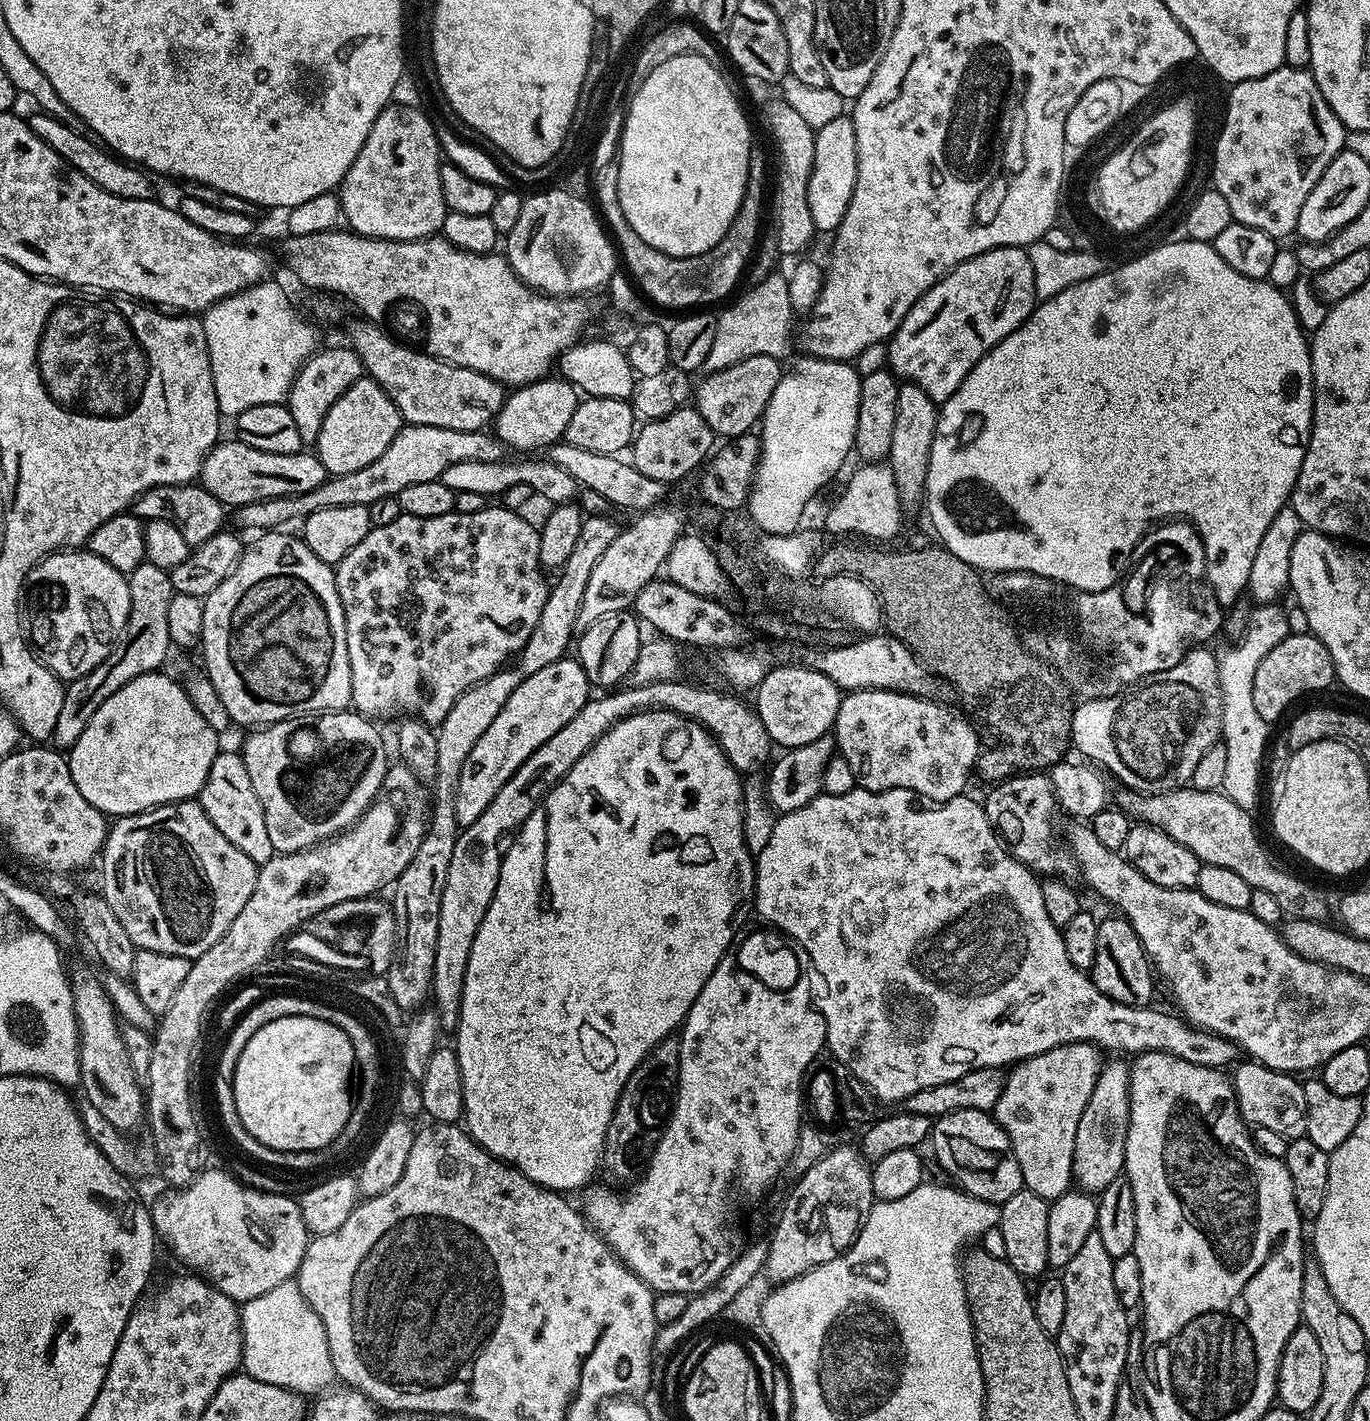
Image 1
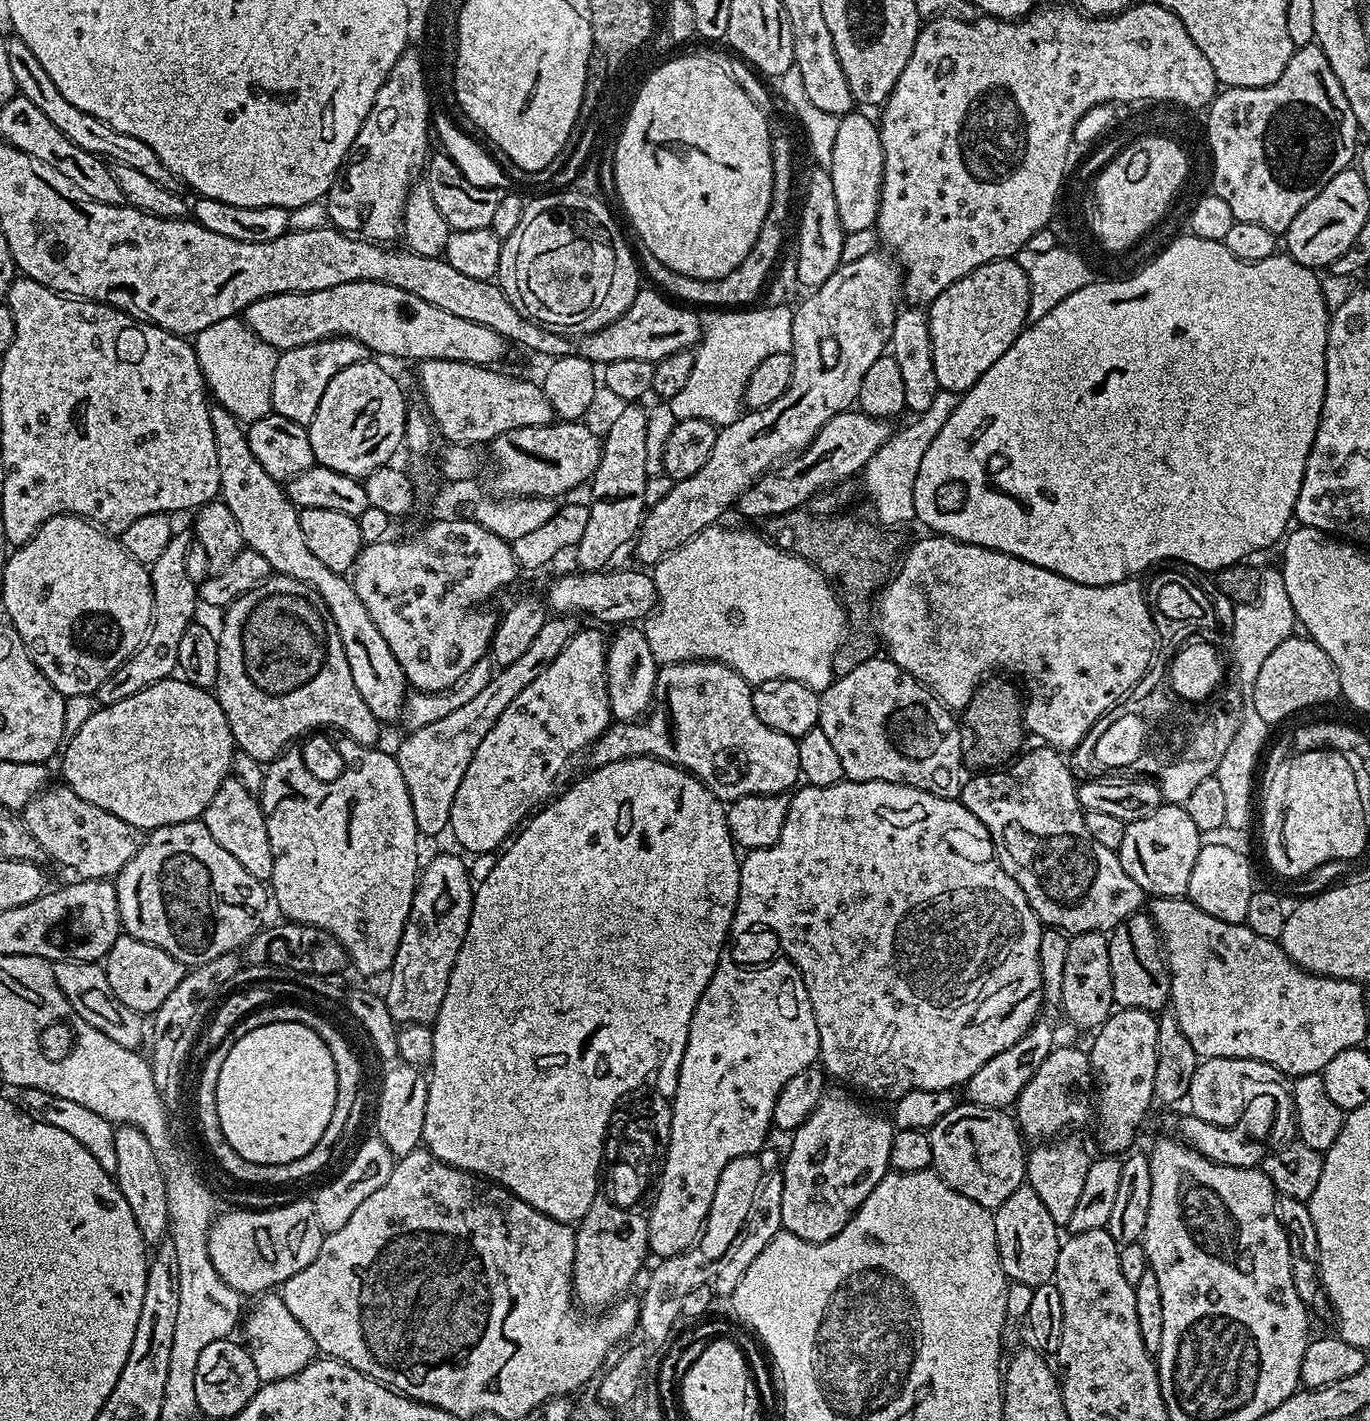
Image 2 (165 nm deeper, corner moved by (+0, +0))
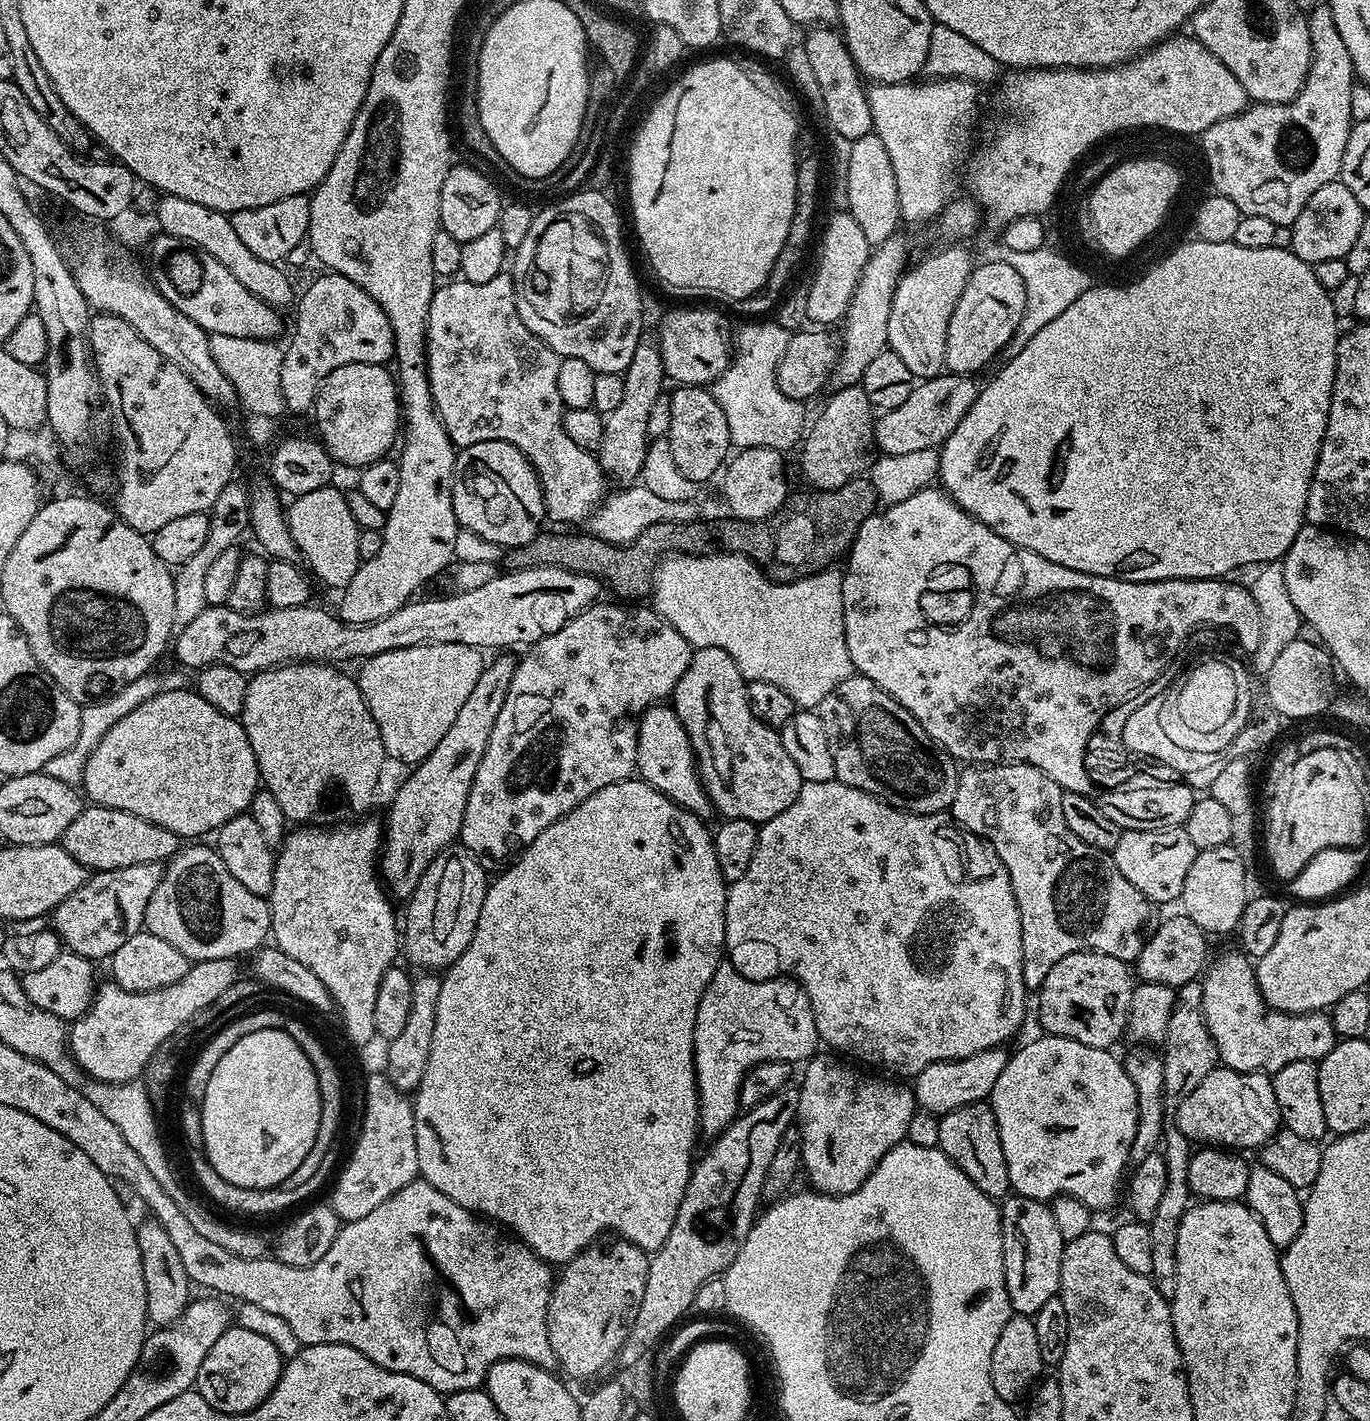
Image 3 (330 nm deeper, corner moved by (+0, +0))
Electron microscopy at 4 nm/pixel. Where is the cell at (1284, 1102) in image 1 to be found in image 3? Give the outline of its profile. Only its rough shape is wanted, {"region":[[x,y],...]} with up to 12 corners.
{"region":[[1213,1068],[1175,1106],[1188,1140],[1259,1150],[1282,1128],[1271,1075]]}

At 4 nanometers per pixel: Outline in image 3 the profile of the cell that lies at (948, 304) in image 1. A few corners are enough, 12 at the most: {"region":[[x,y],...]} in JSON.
{"region":[[977,263],[946,334],[949,373],[996,360],[1022,321],[1013,267]]}

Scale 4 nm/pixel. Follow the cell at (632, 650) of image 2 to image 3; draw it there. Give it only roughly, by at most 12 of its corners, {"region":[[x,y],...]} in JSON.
{"region":[[676,709],[636,725],[639,779],[695,816],[713,815]]}

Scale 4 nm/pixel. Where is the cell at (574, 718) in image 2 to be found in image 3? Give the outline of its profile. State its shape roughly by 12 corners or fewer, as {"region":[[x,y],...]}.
{"region":[[597,602],[519,657],[459,843],[511,861],[637,771],[692,645]]}

